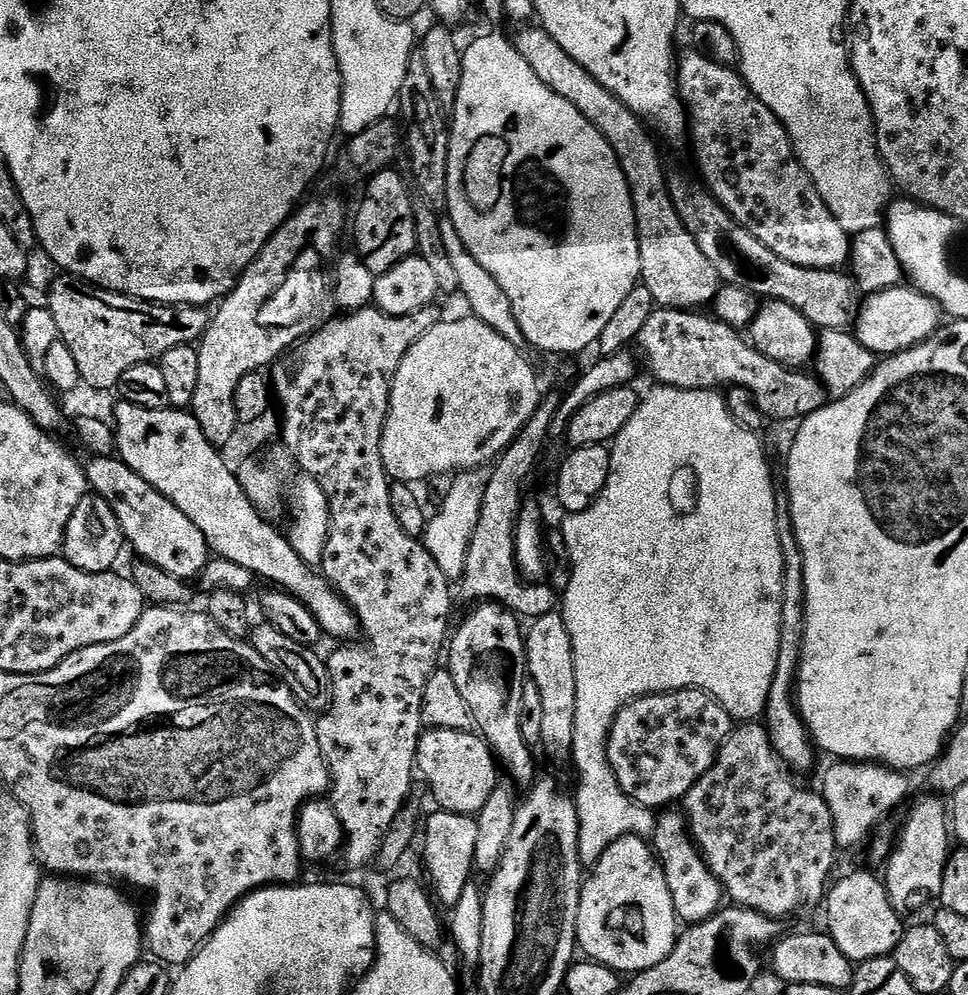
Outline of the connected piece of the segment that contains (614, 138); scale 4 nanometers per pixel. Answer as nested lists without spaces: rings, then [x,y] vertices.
[[[524,26],[517,32],[520,33],[514,36],[516,49],[530,70],[534,70],[539,80],[546,82],[546,86],[550,86],[558,98],[566,98],[566,102],[570,102],[570,106],[574,106],[574,110],[578,110],[578,114],[582,114],[582,118],[586,118],[586,122],[590,122],[590,126],[594,126],[594,130],[598,130],[598,134],[610,142],[610,150],[614,150],[618,166],[622,166],[634,206],[642,287],[650,290],[650,298],[654,298],[656,305],[662,308],[700,310],[703,304],[711,305],[722,287],[718,270],[714,270],[706,254],[702,254],[690,230],[682,226],[678,210],[674,210],[668,189],[669,173],[664,172],[660,152],[656,149],[657,141],[645,121],[635,116],[621,100],[614,98],[606,86],[590,78],[590,74],[586,74],[586,70],[582,70],[582,66],[578,66],[578,62],[574,62],[574,58],[570,58],[570,54],[566,54],[558,42],[554,42],[546,29]]]

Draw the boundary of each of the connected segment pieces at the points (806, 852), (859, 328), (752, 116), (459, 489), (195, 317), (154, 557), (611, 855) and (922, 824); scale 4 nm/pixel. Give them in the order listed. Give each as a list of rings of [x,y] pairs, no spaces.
[[[740,722],[733,727],[731,734],[728,735],[726,742],[720,748],[720,753],[716,756],[714,766],[710,766],[694,782],[694,786],[690,786],[690,790],[684,795],[682,801],[683,818],[687,821],[687,830],[691,833],[692,843],[696,845],[696,849],[700,852],[700,856],[708,869],[720,879],[720,884],[725,890],[727,899],[733,905],[749,908],[755,912],[761,912],[763,916],[771,916],[773,918],[788,916],[791,912],[798,911],[799,908],[808,908],[811,904],[818,903],[819,900],[821,903],[825,899],[830,887],[830,881],[833,879],[832,867],[836,864],[836,852],[838,853],[836,827],[832,821],[830,806],[819,791],[811,792],[808,788],[800,788],[799,782],[795,779],[799,780],[792,769],[785,764],[784,759],[774,750],[774,746],[768,737],[767,727],[760,722]]]
[[[911,286],[873,292],[865,300],[868,301],[859,305],[854,316],[854,334],[858,342],[862,342],[866,350],[875,352],[877,357],[887,358],[908,348],[915,348],[923,340],[929,340],[942,327],[939,304]]]
[[[688,50],[685,56],[683,53],[679,57],[676,66],[676,88],[688,112],[692,152],[700,167],[699,179],[710,195],[735,218],[740,227],[750,230],[762,246],[774,250],[778,258],[786,258],[786,262],[794,262],[794,266],[843,269],[850,260],[849,232],[838,226],[838,218],[834,218],[826,202],[822,202],[822,194],[818,194],[810,174],[806,174],[800,165],[788,131],[774,110],[753,94],[739,71],[735,67],[718,66],[718,62],[710,62],[710,58],[701,52]]]
[[[484,465],[455,473],[438,514],[433,519],[431,517],[425,525],[422,543],[428,553],[438,562],[438,566],[450,582],[458,582],[462,579],[467,550],[472,534],[474,534],[474,528],[478,524],[478,518],[480,518],[481,502],[484,498],[484,490],[490,482],[492,469],[491,465]]]
[[[60,274],[48,292],[46,307],[58,326],[60,341],[66,344],[85,385],[115,389],[118,378],[130,366],[159,361],[166,350],[183,344],[195,345],[208,328],[210,312],[194,304],[153,304],[135,300],[120,292],[108,292],[71,274]]]
[[[111,455],[91,457],[89,464],[83,465],[84,477],[88,480],[89,489],[110,506],[114,518],[118,518],[120,532],[124,535],[127,547],[136,551],[141,560],[158,566],[158,570],[166,570],[166,574],[174,574],[174,578],[192,582],[208,567],[210,553],[206,538],[202,538],[202,530],[163,496],[146,478],[134,474],[126,462]]]
[[[642,836],[618,838],[618,842],[611,844],[606,854],[602,854],[591,872],[592,877],[583,881],[580,890],[580,909],[576,923],[579,951],[587,959],[605,964],[621,974],[635,974],[646,971],[650,966],[658,966],[658,962],[665,960],[670,950],[674,950],[678,921],[674,902],[670,898],[670,886],[666,886],[664,868],[654,855],[649,841]]]
[[[928,794],[910,812],[902,832],[898,834],[884,873],[885,888],[896,912],[906,914],[908,910],[922,907],[926,900],[922,896],[937,897],[944,881],[945,866],[952,850],[950,842],[950,816],[941,797]]]

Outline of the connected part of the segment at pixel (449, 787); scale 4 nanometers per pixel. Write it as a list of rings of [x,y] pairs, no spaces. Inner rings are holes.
[[[427,729],[416,746],[416,766],[419,775],[424,775],[433,798],[440,803],[437,805],[445,812],[457,812],[463,816],[475,816],[480,812],[497,783],[496,758],[483,736],[472,730]]]

